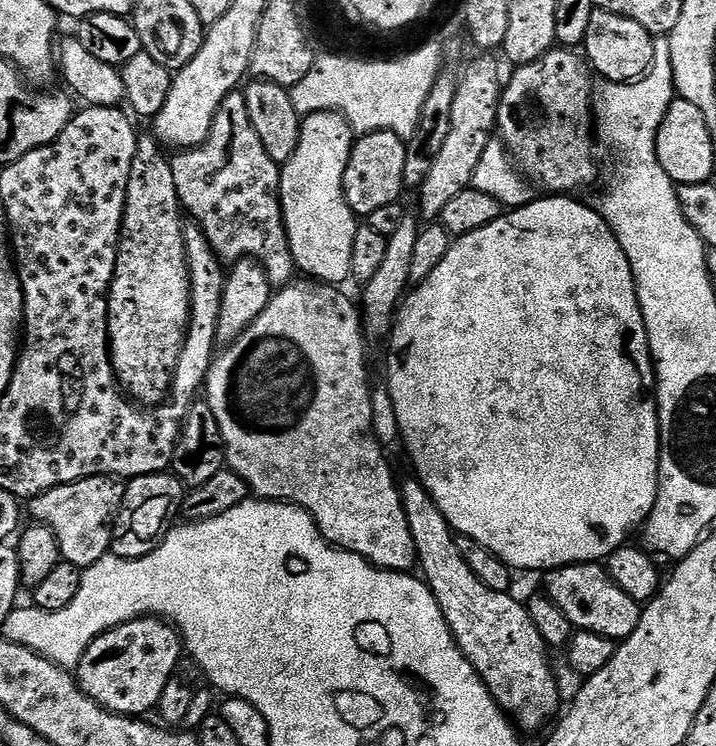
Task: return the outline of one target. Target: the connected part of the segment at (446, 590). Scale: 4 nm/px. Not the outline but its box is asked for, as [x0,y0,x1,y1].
[399,478,561,729]

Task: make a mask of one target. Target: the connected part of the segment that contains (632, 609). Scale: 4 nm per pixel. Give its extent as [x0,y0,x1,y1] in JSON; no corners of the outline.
[546,563,641,642]

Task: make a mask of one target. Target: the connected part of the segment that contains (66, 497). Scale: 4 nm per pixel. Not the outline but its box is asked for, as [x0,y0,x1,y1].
[31,476,125,570]

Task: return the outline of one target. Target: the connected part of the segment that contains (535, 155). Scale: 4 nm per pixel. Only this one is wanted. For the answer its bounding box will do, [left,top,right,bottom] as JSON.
[496,46,600,194]

